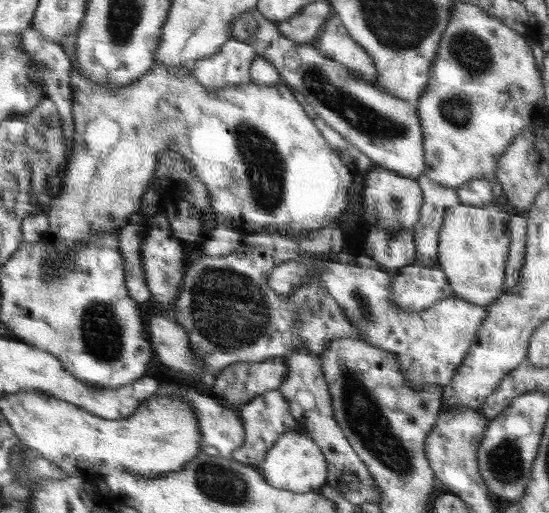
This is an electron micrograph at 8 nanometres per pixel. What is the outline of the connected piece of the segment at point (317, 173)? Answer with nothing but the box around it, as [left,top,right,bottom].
[44,36,353,255]

